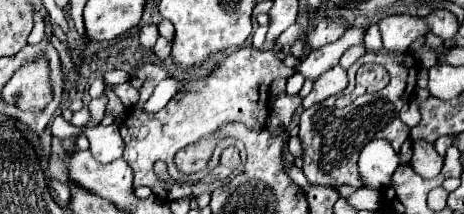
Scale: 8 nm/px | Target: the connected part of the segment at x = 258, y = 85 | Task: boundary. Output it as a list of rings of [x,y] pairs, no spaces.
[[[294,24],[290,26],[276,42],[274,50],[268,52],[260,52],[258,48],[240,48],[234,54],[230,54],[228,58],[224,58],[224,62],[220,62],[220,66],[216,68],[216,72],[202,80],[202,82],[188,82],[186,84],[186,92],[182,92],[180,96],[172,98],[168,102],[168,106],[160,112],[154,114],[146,114],[140,110],[142,102],[146,102],[146,98],[152,94],[152,90],[156,88],[156,84],[166,76],[164,64],[162,62],[138,62],[138,70],[146,76],[144,84],[140,86],[140,104],[136,108],[130,110],[130,114],[126,116],[126,120],[120,126],[120,134],[124,140],[124,160],[130,164],[130,168],[134,170],[134,188],[138,186],[148,186],[154,190],[154,194],[158,194],[158,176],[154,174],[154,164],[158,160],[166,160],[166,164],[170,166],[170,172],[174,178],[178,178],[176,166],[174,166],[174,154],[178,150],[182,150],[188,144],[198,142],[202,136],[210,136],[212,132],[216,132],[220,128],[220,124],[224,122],[242,122],[246,124],[250,130],[262,130],[266,126],[266,118],[270,114],[268,110],[268,100],[270,100],[270,84],[272,80],[276,80],[278,76],[288,76],[294,70],[284,66],[276,54],[284,48],[290,48],[298,36],[300,36],[300,26]]]

